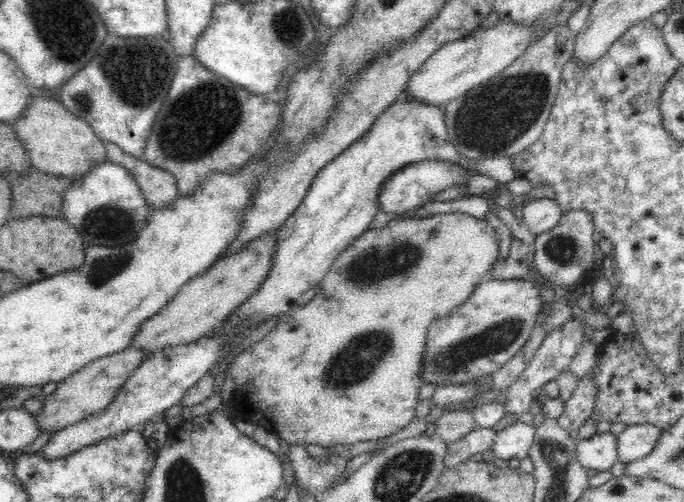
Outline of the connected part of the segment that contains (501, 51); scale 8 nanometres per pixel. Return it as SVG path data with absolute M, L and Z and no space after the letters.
M497 23L487 30L478 30L473 35L453 40L438 48L420 64L420 68L416 68L416 72L412 72L398 98L402 101L416 100L432 106L444 106L510 66L535 40L534 36L536 33L532 27L518 23Z

